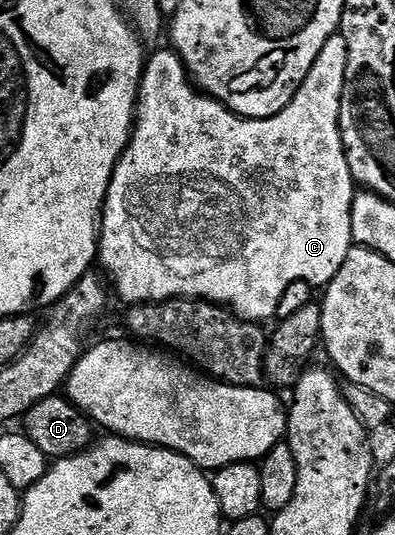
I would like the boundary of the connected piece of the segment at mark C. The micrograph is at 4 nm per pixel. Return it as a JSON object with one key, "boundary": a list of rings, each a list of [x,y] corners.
{"boundary":[[[336,34],[325,42],[317,62],[313,62],[313,70],[305,78],[305,82],[297,90],[297,94],[275,116],[264,120],[244,120],[242,116],[230,112],[227,107],[210,96],[197,90],[189,79],[189,73],[182,60],[174,51],[155,52],[146,57],[143,76],[139,80],[139,100],[135,103],[135,122],[131,129],[131,140],[121,154],[117,166],[113,170],[113,178],[109,182],[107,200],[101,213],[101,227],[97,232],[97,260],[109,281],[110,287],[127,303],[157,304],[160,300],[210,300],[212,304],[222,304],[224,308],[240,316],[243,320],[264,322],[272,319],[277,310],[277,302],[281,302],[281,294],[293,282],[304,280],[312,286],[326,286],[341,270],[345,258],[353,247],[351,238],[351,207],[355,201],[357,185],[351,176],[347,155],[343,149],[343,139],[339,129],[341,114],[341,94],[345,86],[345,66],[347,65],[347,47],[342,34]]]}

